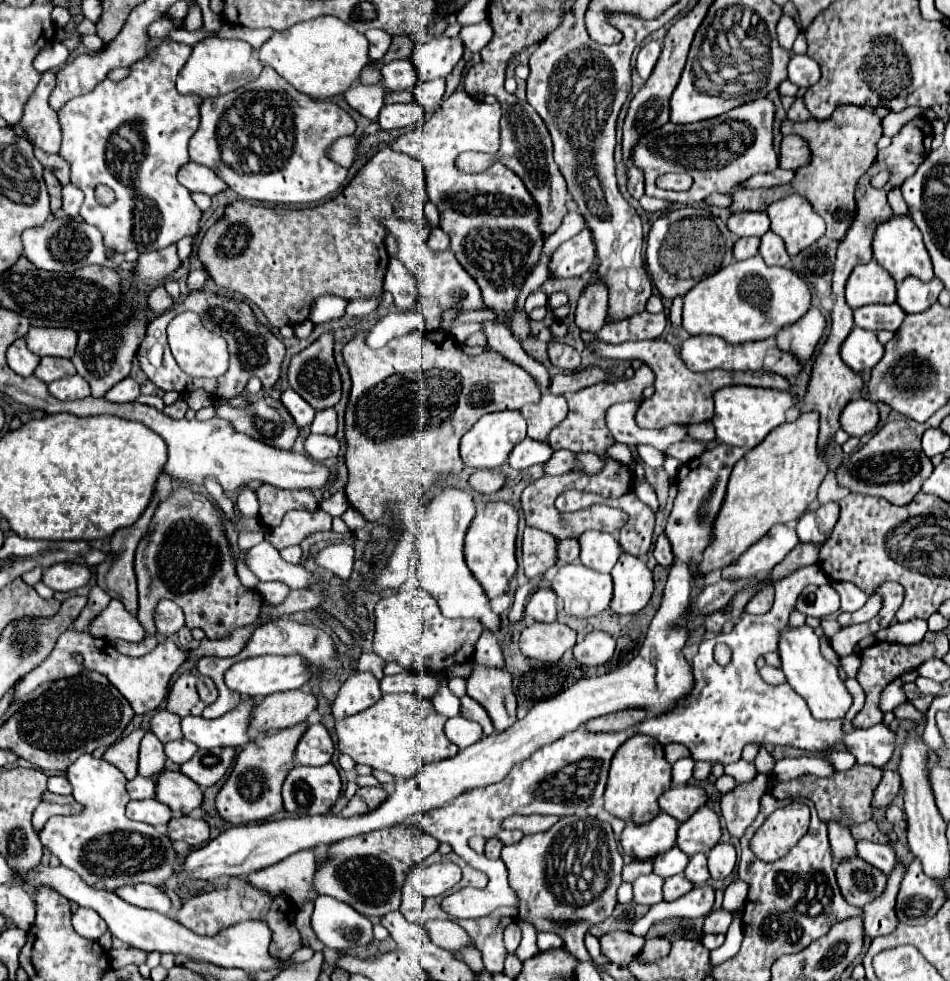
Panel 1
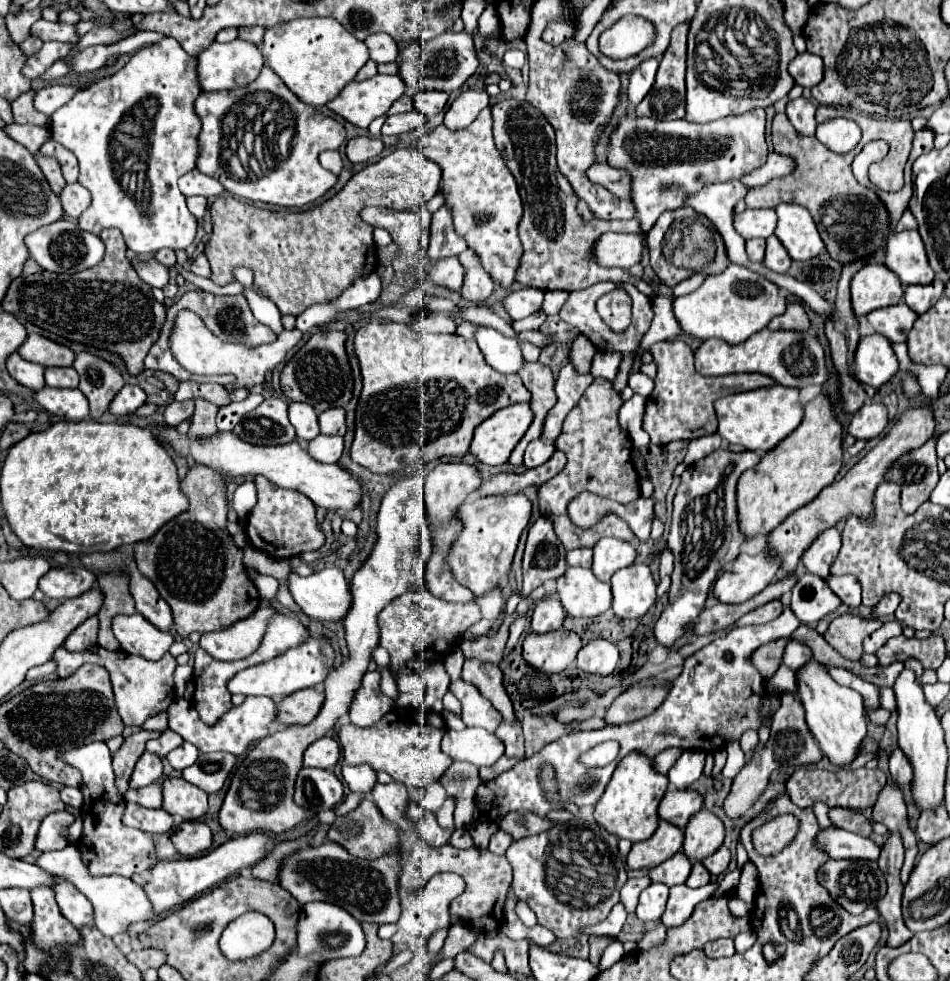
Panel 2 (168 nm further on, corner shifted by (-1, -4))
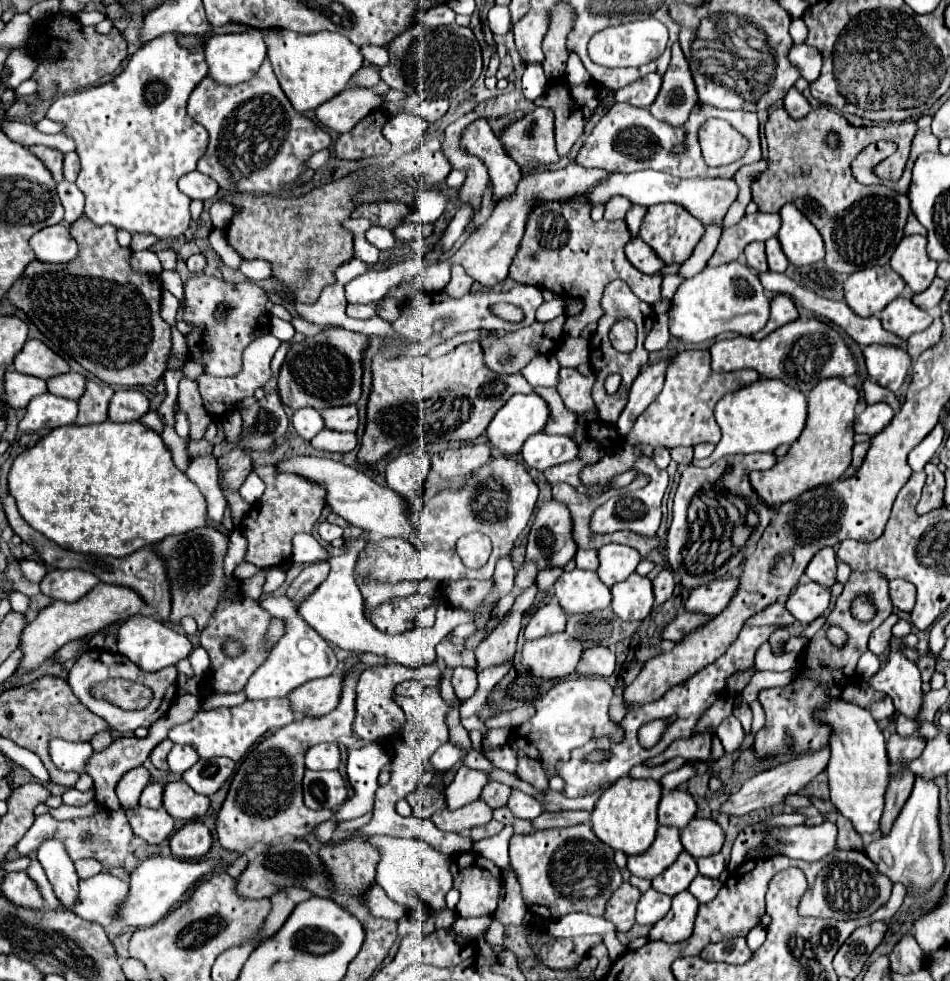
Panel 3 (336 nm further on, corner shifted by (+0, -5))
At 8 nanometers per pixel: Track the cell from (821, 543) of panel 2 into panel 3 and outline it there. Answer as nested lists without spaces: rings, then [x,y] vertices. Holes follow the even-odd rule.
[[[823,548],[821,552],[817,552],[817,556],[813,556],[813,560],[809,562],[805,574],[817,582],[817,584],[823,584],[823,586],[833,586],[835,584],[835,570],[837,570],[837,558],[835,558],[835,552],[831,548]]]

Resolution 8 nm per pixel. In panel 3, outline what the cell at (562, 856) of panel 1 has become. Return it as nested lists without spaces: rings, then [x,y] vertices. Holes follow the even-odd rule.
[[[587,824],[513,836],[509,858],[519,876],[529,912],[543,920],[557,920],[569,912],[603,916],[611,892],[623,882],[613,862],[613,850],[601,844]]]

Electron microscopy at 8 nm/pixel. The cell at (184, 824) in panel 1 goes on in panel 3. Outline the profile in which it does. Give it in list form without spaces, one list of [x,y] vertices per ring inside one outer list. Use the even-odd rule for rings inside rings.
[[[187,822],[171,836],[171,852],[181,860],[199,860],[211,850],[211,832],[203,822]]]

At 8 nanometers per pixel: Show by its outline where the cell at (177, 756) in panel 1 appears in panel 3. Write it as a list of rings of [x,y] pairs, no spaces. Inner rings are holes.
[[[179,744],[173,746],[167,756],[169,770],[179,772],[179,774],[183,774],[187,768],[191,768],[197,760],[199,760],[199,754],[191,746],[179,746]]]

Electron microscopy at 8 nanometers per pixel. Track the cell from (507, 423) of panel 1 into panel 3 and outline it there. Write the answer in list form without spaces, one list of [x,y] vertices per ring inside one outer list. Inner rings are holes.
[[[515,394],[495,414],[493,422],[487,428],[487,436],[491,446],[497,448],[501,454],[515,456],[531,434],[545,428],[547,420],[549,406],[539,394]]]

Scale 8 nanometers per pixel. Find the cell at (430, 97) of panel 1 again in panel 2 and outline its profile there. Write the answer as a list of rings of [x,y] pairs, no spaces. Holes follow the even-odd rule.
[[[418,91],[414,93],[414,107],[430,119],[432,115],[440,113],[448,101],[448,95],[444,91]]]

